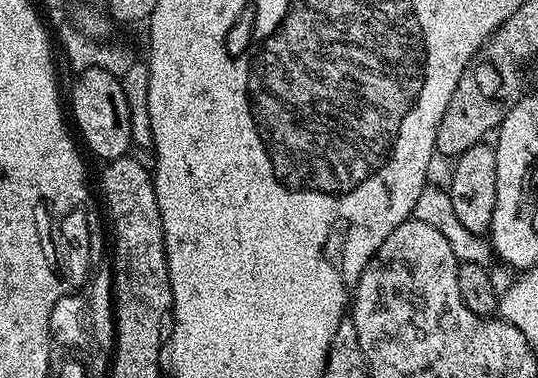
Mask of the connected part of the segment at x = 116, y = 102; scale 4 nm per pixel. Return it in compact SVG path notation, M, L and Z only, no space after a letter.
M86 69L85 72L79 73L75 77L76 85L72 88L72 112L70 108L70 116L76 119L75 131L80 131L79 139L84 139L83 147L93 152L96 156L101 156L101 161L116 160L120 156L129 155L130 149L133 147L131 134L131 114L130 106L126 104L126 95L123 94L122 86L120 85L120 77L113 73L108 73L104 69Z

